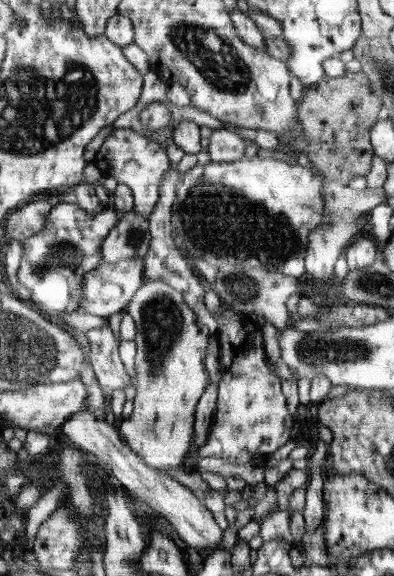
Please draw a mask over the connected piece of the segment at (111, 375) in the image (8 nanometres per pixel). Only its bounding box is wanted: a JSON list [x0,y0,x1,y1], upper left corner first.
[86,326,131,395]

